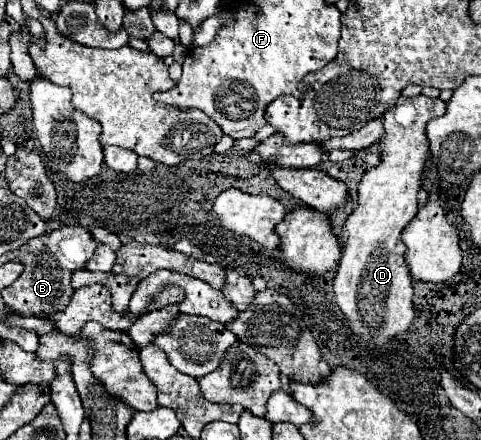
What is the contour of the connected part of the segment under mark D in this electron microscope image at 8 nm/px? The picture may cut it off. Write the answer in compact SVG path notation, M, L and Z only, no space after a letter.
M424 95L418 97L400 97L394 107L390 107L384 117L384 135L380 137L380 165L368 169L358 183L358 207L350 213L344 225L342 237L342 259L338 261L338 271L334 277L334 297L338 307L344 311L346 319L352 325L356 335L362 335L364 341L372 345L386 343L398 331L410 327L414 319L414 303L412 303L412 277L404 263L406 245L402 243L402 229L414 219L418 213L418 191L422 187L422 171L428 159L428 139L426 139L426 123L434 117L446 113L446 103L440 99L428 99Z

